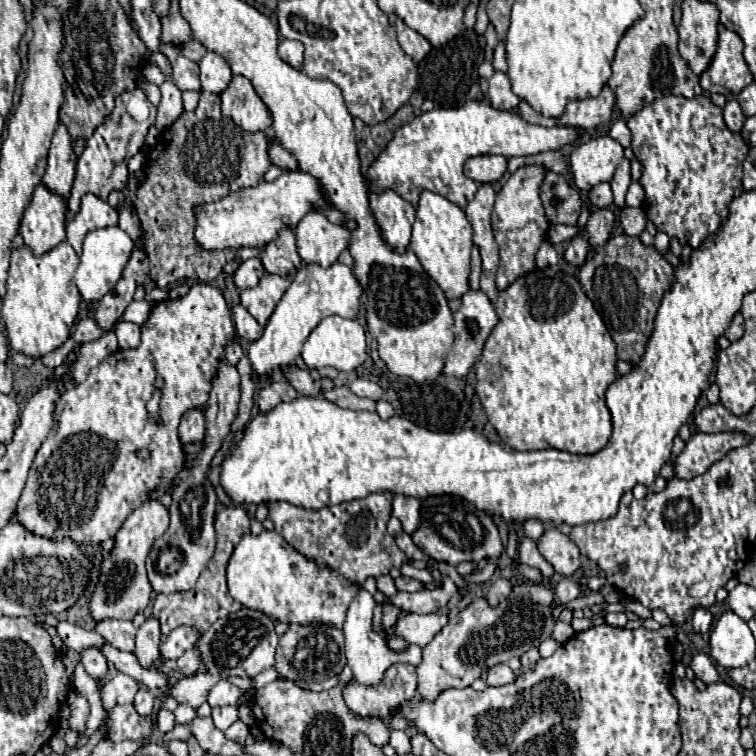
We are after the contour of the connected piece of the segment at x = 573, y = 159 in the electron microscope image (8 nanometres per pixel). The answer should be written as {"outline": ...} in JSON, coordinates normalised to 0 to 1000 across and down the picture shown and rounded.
{"outline":[[[787,180],[766,190],[753,206],[753,228],[766,251],[779,254],[795,241],[806,241],[824,212],[824,196],[806,180]]]}

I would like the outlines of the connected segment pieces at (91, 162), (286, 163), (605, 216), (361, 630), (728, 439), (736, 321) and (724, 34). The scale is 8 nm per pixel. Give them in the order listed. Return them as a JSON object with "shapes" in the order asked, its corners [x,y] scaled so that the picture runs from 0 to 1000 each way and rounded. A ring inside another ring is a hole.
{"shapes":[[[[176,116],[176,119],[165,119],[160,122],[155,130],[152,130],[152,143],[149,148],[136,159],[136,164],[131,164],[123,175],[123,180],[115,185],[112,190],[112,198],[110,204],[104,206],[102,212],[102,233],[99,233],[99,243],[97,243],[97,257],[91,259],[89,265],[89,291],[94,291],[94,286],[104,278],[104,265],[110,257],[115,254],[126,254],[126,259],[131,262],[142,262],[142,257],[149,251],[147,246],[147,228],[155,217],[171,212],[176,204],[181,204],[192,188],[192,180],[194,180],[194,172],[205,164],[205,140],[194,132],[194,127],[184,119],[184,116]],[[176,130],[184,130],[184,140],[194,140],[197,143],[197,151],[189,153],[189,156],[179,156],[173,153],[171,148],[171,138]]],[[[358,185],[358,190],[356,190],[356,204],[358,204],[358,214],[364,220],[372,220],[372,222],[380,222],[380,225],[393,225],[390,209],[380,198],[369,196],[369,190],[364,190],[364,185]]],[[[806,275],[782,280],[776,294],[776,315],[782,317],[782,323],[798,325],[808,312],[811,296],[813,296],[813,283]]],[[[475,778],[472,788],[470,788],[467,796],[462,799],[459,817],[456,817],[456,825],[454,825],[459,878],[462,878],[462,884],[467,886],[470,899],[475,899],[478,905],[501,905],[501,899],[507,897],[507,889],[509,889],[517,878],[522,878],[522,876],[541,876],[541,878],[552,881],[552,878],[557,876],[557,870],[560,870],[557,857],[549,854],[549,852],[544,852],[541,860],[536,860],[536,862],[517,862],[517,860],[509,854],[507,841],[493,833],[493,804],[496,804],[493,788],[491,788],[483,778]]],[[[922,571],[906,587],[903,598],[893,608],[893,630],[911,635],[935,624],[940,614],[954,608],[970,593],[988,590],[996,577],[985,571],[948,571],[948,574],[930,574]]],[[[975,413],[972,415],[972,421],[970,421],[970,426],[967,426],[967,431],[962,434],[962,439],[959,439],[959,444],[964,447],[964,452],[975,452],[980,444],[983,444],[983,418]]],[[[951,34],[951,58],[938,90],[927,98],[927,116],[948,124],[978,124],[996,108],[996,101],[983,79],[980,50]]]]}

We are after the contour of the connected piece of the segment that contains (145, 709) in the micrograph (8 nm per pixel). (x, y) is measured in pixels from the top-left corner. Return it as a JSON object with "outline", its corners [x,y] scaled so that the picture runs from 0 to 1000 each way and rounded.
{"outline":[[[184,913],[181,921],[179,921],[179,939],[184,944],[202,944],[202,931],[205,931],[205,923],[197,913]]]}

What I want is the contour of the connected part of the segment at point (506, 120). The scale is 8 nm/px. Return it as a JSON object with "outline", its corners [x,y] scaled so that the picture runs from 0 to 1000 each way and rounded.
{"outline":[[[620,132],[618,138],[607,143],[583,143],[583,146],[570,146],[557,153],[552,153],[544,164],[530,167],[515,193],[501,204],[501,209],[493,214],[493,220],[485,225],[483,235],[493,243],[499,254],[504,251],[522,251],[528,259],[541,265],[546,272],[552,270],[554,259],[560,251],[570,251],[594,267],[604,270],[607,275],[615,275],[618,267],[626,262],[631,254],[631,243],[626,243],[623,235],[612,230],[612,217],[623,206],[634,204],[663,204],[663,206],[702,206],[724,198],[745,198],[753,190],[761,190],[769,183],[766,169],[755,167],[731,167],[731,169],[718,169],[710,164],[694,161],[684,148],[671,148],[671,146],[657,146],[652,143],[644,132]]]}

